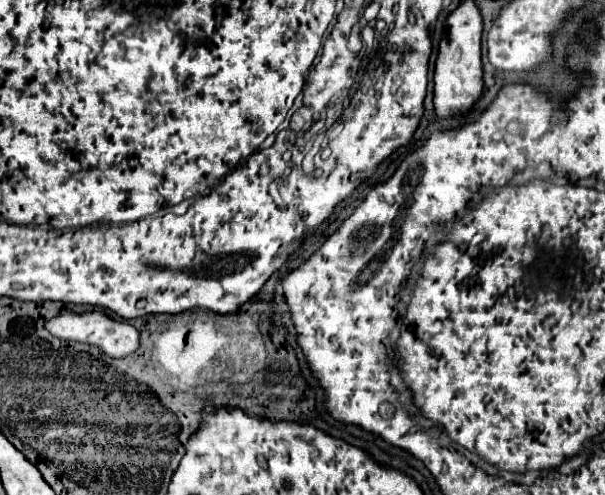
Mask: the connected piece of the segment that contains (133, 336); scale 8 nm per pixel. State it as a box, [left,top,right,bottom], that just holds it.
[46,313,138,357]

